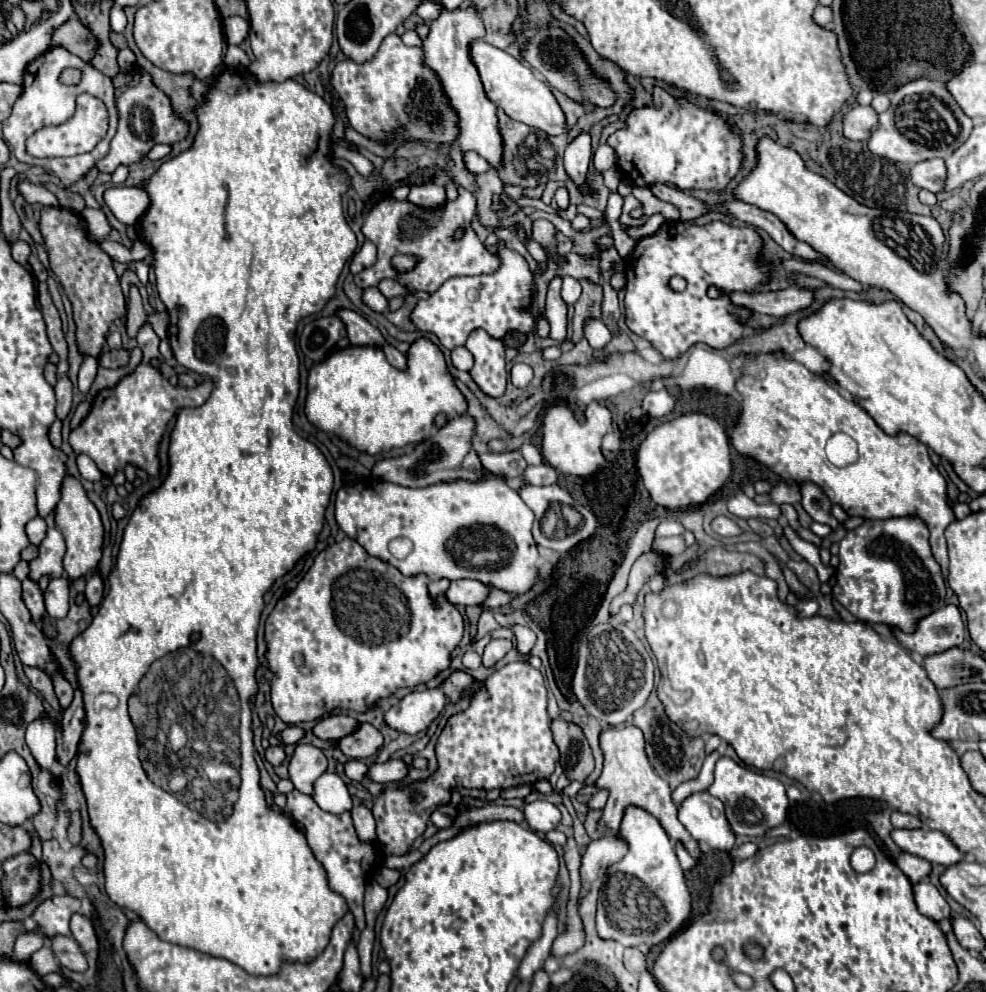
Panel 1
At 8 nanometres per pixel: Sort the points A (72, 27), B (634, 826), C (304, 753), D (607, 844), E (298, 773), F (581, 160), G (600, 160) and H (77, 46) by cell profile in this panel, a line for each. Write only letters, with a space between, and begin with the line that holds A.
A H
B
C E
D
F
G

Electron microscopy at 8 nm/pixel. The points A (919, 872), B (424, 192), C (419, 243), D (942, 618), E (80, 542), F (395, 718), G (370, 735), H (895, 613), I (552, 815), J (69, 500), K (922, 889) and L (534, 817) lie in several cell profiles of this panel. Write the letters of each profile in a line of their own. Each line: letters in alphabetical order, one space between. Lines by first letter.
A
B
C
D
E J
F
G
H
I L
K

